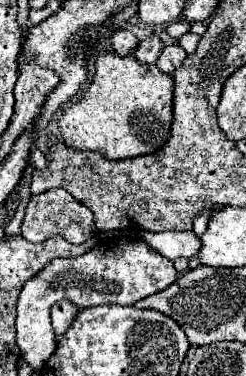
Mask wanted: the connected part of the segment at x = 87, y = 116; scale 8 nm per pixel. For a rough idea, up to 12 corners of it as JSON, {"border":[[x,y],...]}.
{"border":[[100,52],[60,116],[70,148],[110,160],[168,140],[172,76]]}

